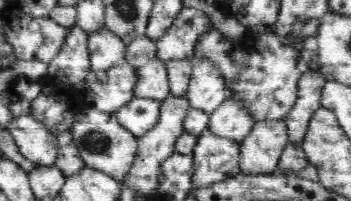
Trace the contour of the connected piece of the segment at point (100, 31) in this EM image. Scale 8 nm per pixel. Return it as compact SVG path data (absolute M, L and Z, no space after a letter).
M105 25L89 31L87 36L93 71L113 66L125 57L127 45L117 33L113 33Z

